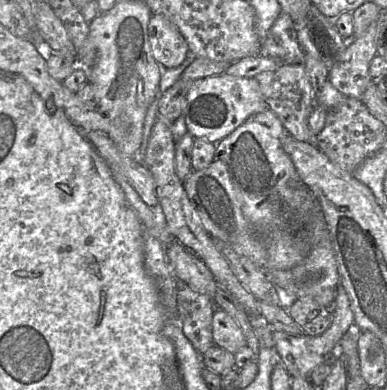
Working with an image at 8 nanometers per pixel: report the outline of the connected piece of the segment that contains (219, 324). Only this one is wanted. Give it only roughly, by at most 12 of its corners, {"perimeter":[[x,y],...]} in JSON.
{"perimeter":[[226,311],[212,319],[214,344],[232,353],[246,346],[242,329]]}

